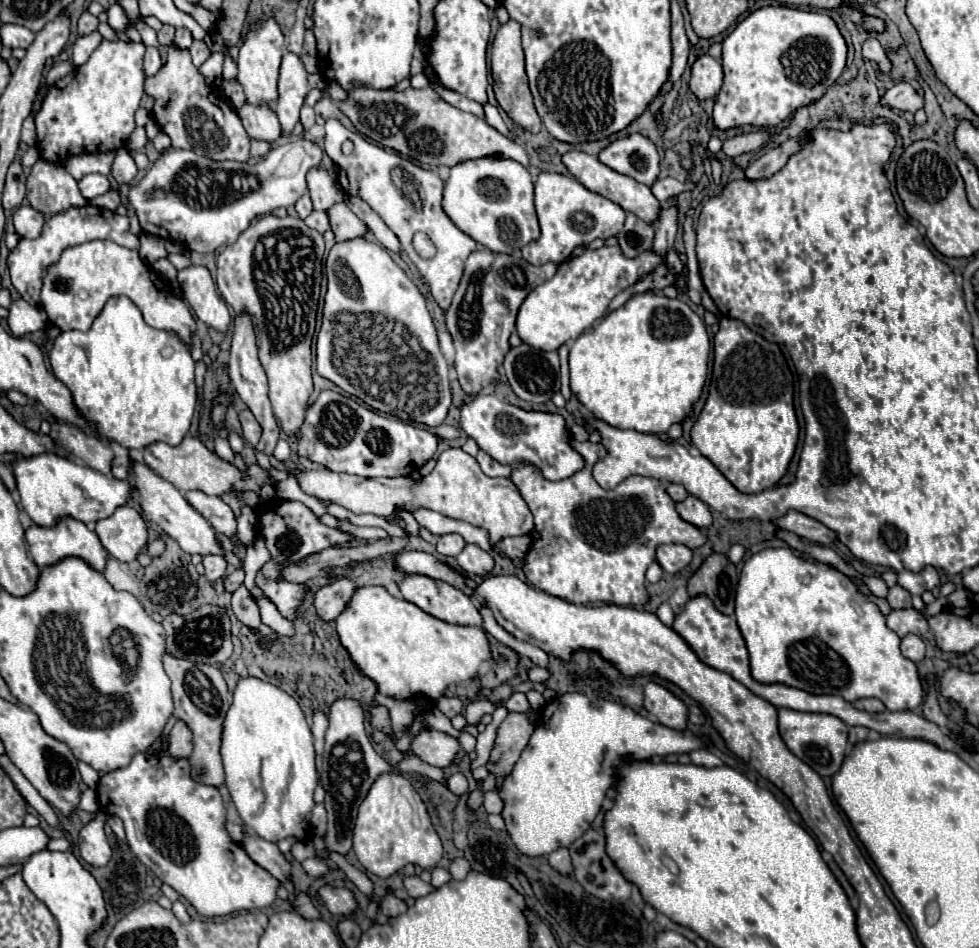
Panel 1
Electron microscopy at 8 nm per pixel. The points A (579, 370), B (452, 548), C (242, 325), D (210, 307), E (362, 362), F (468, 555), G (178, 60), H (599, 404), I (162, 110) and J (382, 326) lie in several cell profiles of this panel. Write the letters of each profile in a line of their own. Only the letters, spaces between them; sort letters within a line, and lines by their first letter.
A H
B
C
D
E J
F
G I

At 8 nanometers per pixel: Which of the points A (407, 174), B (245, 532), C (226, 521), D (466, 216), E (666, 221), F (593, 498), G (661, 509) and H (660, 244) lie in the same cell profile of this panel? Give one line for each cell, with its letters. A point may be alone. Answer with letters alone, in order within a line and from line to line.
A
B
C
D
E H
F G

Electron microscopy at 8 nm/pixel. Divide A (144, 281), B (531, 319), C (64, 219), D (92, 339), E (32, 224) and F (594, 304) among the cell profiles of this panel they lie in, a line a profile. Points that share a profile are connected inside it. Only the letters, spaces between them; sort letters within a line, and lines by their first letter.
A
B F
C
D
E

